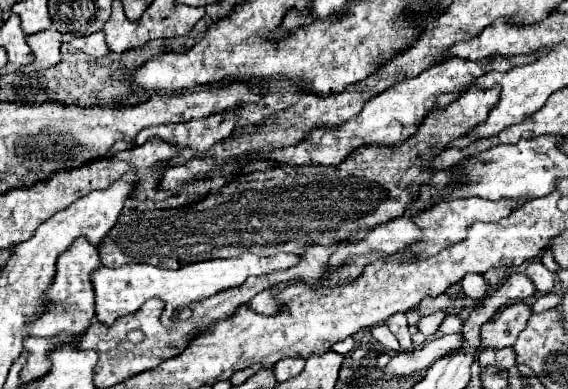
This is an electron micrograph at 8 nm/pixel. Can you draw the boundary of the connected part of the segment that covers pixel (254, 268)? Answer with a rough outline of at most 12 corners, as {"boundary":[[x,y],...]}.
{"boundary":[[298,254],[100,266],[96,320],[112,326],[150,298],[186,308],[300,262]]}

